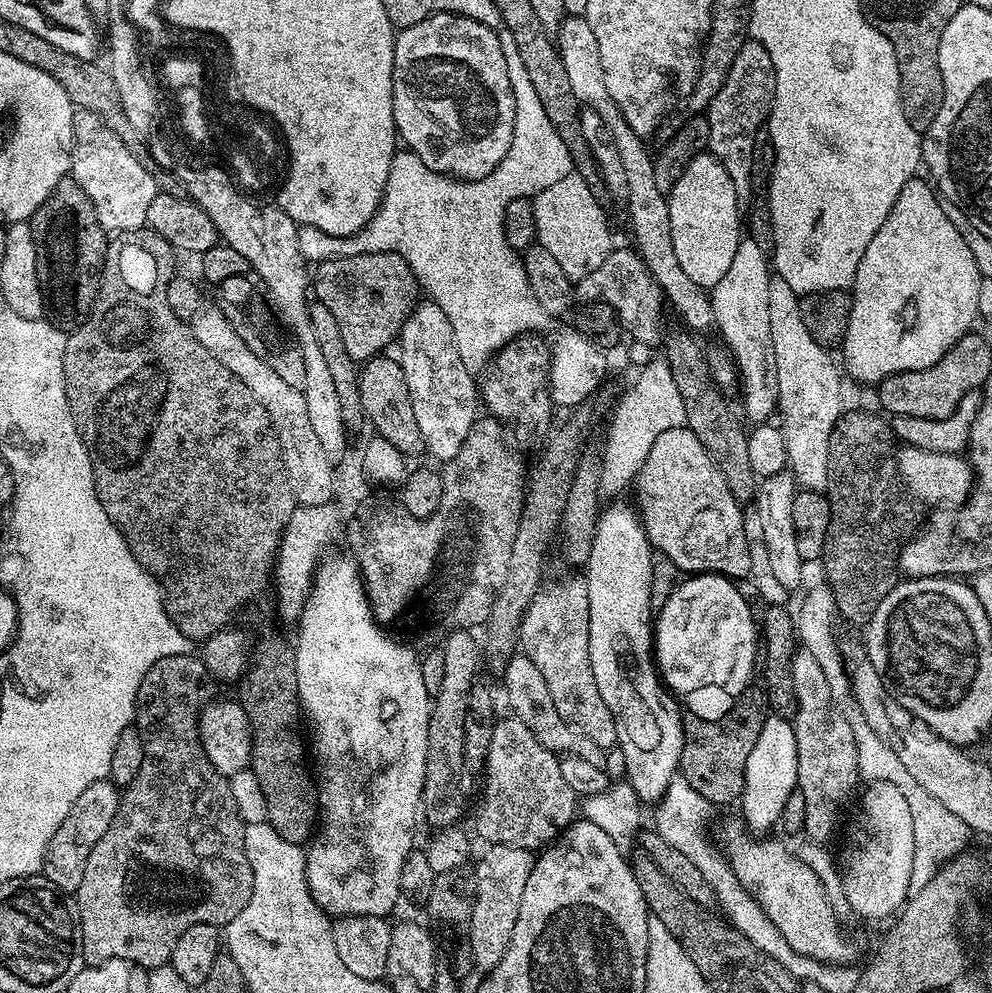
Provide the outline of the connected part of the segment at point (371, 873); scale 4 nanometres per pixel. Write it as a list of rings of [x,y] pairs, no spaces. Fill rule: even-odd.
[[[344,554],[344,556],[332,556],[320,561],[320,566],[316,570],[315,576],[312,577],[312,589],[308,592],[308,597],[304,603],[304,608],[300,612],[298,627],[300,633],[296,636],[294,647],[296,650],[296,669],[298,670],[298,694],[300,695],[300,707],[303,715],[312,723],[312,740],[310,736],[310,756],[314,761],[314,780],[318,785],[318,831],[313,835],[310,843],[306,848],[306,855],[304,857],[304,877],[308,879],[308,888],[312,891],[312,897],[324,913],[329,917],[339,918],[341,916],[382,916],[387,917],[388,911],[395,906],[396,903],[401,903],[402,897],[400,895],[400,879],[402,878],[402,862],[406,862],[406,858],[413,852],[414,844],[412,844],[412,827],[416,824],[416,816],[418,820],[418,813],[421,811],[422,805],[420,802],[420,795],[422,794],[422,786],[424,785],[424,775],[426,774],[426,734],[430,730],[430,718],[432,717],[432,700],[429,697],[426,685],[422,683],[422,670],[420,669],[420,656],[417,653],[412,653],[410,649],[404,644],[399,644],[392,636],[387,636],[385,629],[377,624],[375,616],[372,615],[372,606],[368,603],[368,594],[364,590],[364,581],[360,578],[360,569],[356,566],[356,561],[352,559],[351,555]]]

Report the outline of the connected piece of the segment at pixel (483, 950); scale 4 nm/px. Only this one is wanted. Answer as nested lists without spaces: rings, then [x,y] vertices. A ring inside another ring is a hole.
[[[494,844],[485,849],[484,857],[474,867],[476,905],[466,933],[468,945],[474,954],[474,962],[480,970],[490,970],[498,966],[498,962],[502,962],[502,954],[508,949],[510,934],[514,934],[514,922],[518,922],[522,890],[526,886],[526,878],[530,878],[534,863],[533,853],[527,848]]]

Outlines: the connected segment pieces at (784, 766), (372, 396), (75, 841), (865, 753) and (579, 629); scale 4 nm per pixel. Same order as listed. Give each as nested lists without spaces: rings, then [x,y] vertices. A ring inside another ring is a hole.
[[[769,715],[762,726],[762,734],[758,734],[758,742],[754,742],[754,750],[750,750],[744,775],[744,793],[740,796],[738,808],[744,811],[742,819],[753,833],[771,833],[768,831],[781,823],[786,800],[797,787],[798,742],[792,725],[791,719]]]
[[[381,354],[363,361],[359,369],[360,401],[369,425],[384,436],[396,449],[405,454],[425,451],[424,439],[420,437],[418,422],[414,418],[412,399],[408,396],[408,383],[399,359],[395,355]]]
[[[109,779],[99,780],[88,786],[81,797],[74,802],[66,821],[62,822],[58,830],[54,832],[54,837],[47,844],[46,875],[56,888],[72,894],[82,884],[86,860],[90,856],[90,851],[97,845],[98,840],[110,828],[110,824],[117,814],[121,795],[119,787],[112,781]]]
[[[857,727],[856,745],[858,746],[858,770],[861,781],[864,782],[890,782],[902,793],[902,798],[906,798],[908,809],[910,810],[910,822],[912,823],[912,857],[914,864],[910,870],[909,893],[915,893],[926,886],[938,870],[947,860],[954,858],[960,852],[969,847],[968,837],[970,831],[966,822],[962,822],[957,814],[952,814],[950,810],[942,806],[929,791],[914,780],[913,775],[903,766],[896,756],[896,749],[890,743],[883,740],[879,731],[871,727]]]
[[[583,575],[572,576],[569,580],[556,580],[553,584],[545,583],[524,615],[520,624],[519,647],[523,655],[538,666],[542,678],[546,678],[546,686],[550,690],[550,698],[554,698],[554,706],[558,714],[577,732],[586,734],[598,746],[608,750],[616,744],[616,723],[602,698],[598,694],[598,686],[594,682],[594,670],[590,666],[590,598],[588,597],[588,581]]]

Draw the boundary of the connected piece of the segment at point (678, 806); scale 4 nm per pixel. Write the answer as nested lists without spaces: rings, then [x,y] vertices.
[[[678,772],[671,779],[670,786],[663,798],[657,803],[656,824],[654,830],[672,846],[679,850],[681,854],[692,860],[696,865],[706,882],[710,884],[713,890],[715,903],[720,904],[719,911],[725,918],[733,920],[744,930],[748,932],[748,936],[756,944],[760,944],[762,948],[766,948],[768,952],[772,952],[772,948],[776,948],[778,944],[778,932],[774,930],[774,926],[770,922],[766,922],[762,915],[765,910],[761,904],[748,904],[752,899],[752,895],[738,882],[737,876],[733,872],[733,868],[729,865],[727,857],[723,851],[716,848],[708,836],[706,825],[709,824],[714,812],[714,806],[708,799],[703,798],[698,790],[694,790],[686,780],[683,773]]]

